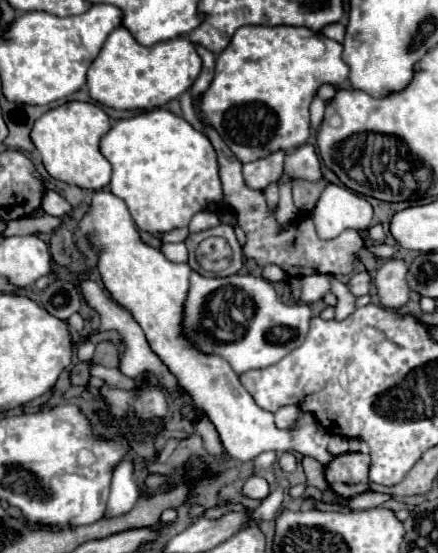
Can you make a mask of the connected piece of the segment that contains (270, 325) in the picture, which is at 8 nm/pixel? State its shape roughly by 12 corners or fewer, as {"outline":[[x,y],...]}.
{"outline":[[191,272],[183,336],[241,374],[307,336],[269,280]]}

